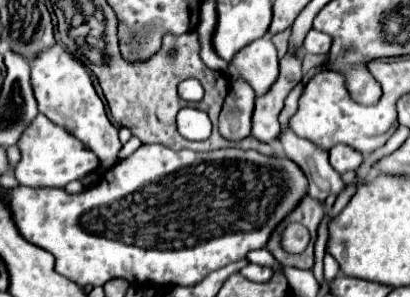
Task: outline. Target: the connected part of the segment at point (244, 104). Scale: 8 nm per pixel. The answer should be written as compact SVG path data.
M236 79L230 83L228 97L224 99L224 107L220 111L220 133L226 139L242 139L250 135L250 117L254 109L254 89Z

